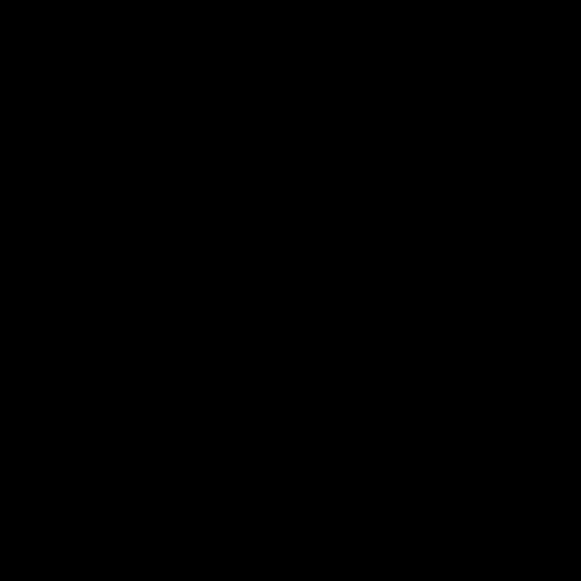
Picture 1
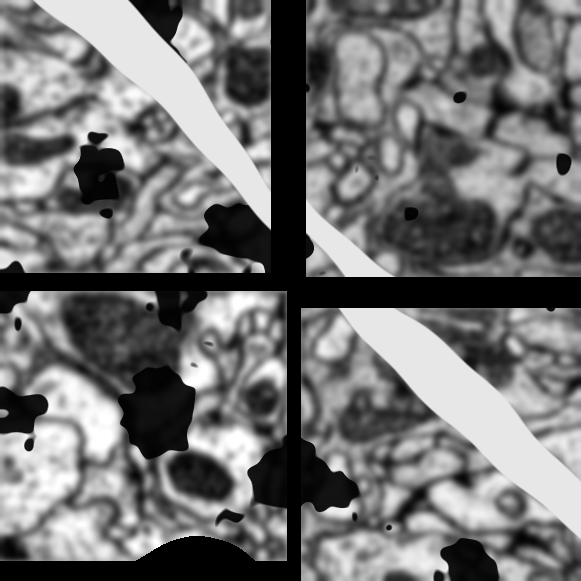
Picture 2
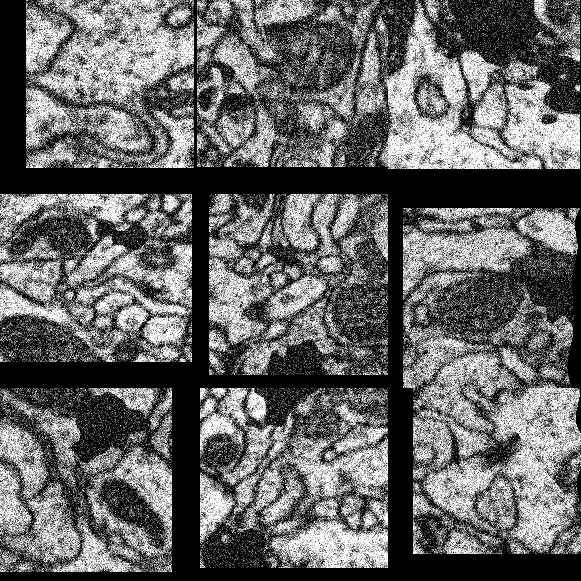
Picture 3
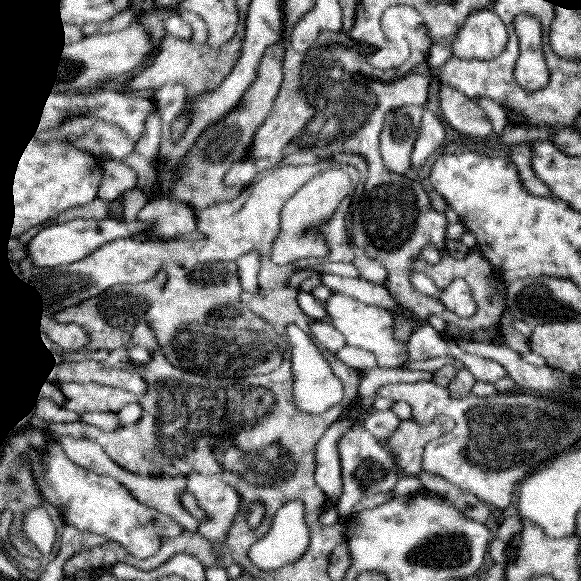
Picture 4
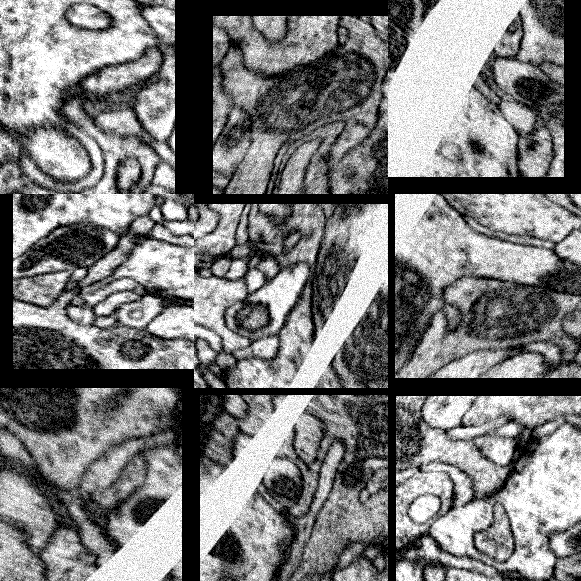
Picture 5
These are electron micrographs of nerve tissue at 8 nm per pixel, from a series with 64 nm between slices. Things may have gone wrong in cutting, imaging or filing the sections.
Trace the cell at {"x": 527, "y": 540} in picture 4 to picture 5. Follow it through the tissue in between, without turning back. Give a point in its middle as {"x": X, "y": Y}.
{"x": 73, "y": 578}

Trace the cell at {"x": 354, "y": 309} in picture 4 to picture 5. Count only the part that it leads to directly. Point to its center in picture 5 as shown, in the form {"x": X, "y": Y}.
{"x": 180, "y": 274}

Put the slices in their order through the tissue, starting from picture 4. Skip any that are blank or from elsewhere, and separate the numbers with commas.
4, 2, 3, 5

